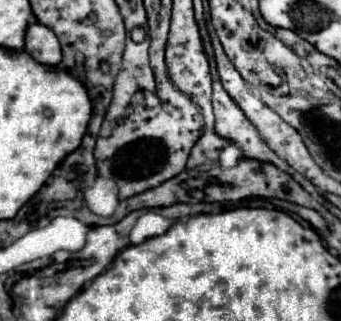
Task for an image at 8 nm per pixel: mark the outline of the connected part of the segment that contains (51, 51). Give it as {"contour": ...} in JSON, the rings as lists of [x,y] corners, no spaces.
{"contour":[[[34,23],[28,27],[24,49],[42,65],[60,65],[60,61],[62,61],[60,43],[58,43],[54,31],[40,23]]]}

